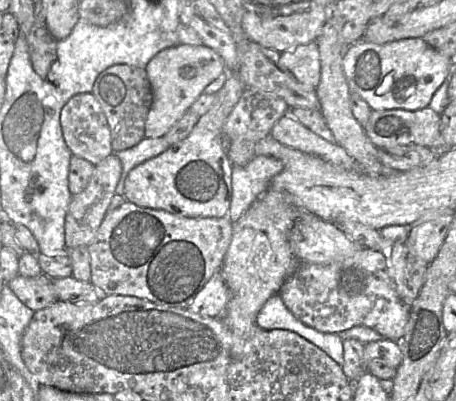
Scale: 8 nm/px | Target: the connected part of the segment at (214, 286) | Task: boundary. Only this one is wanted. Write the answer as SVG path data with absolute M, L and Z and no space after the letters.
M217 271L199 291L188 309L194 313L219 317L229 301L229 290L220 271Z

